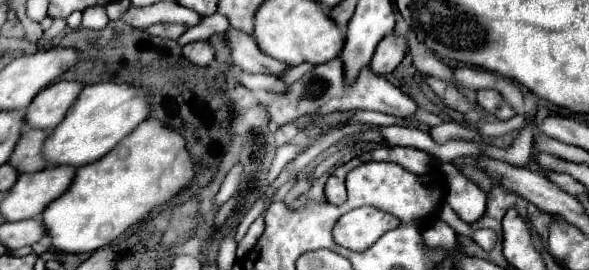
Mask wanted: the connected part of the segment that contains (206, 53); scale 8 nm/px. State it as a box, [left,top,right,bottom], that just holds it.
[182,42,214,66]

